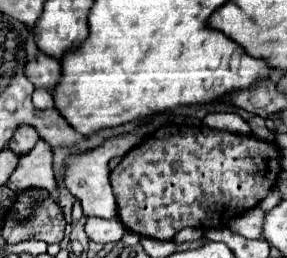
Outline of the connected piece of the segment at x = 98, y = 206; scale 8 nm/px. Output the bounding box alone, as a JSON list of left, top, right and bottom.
[64,130,146,218]

